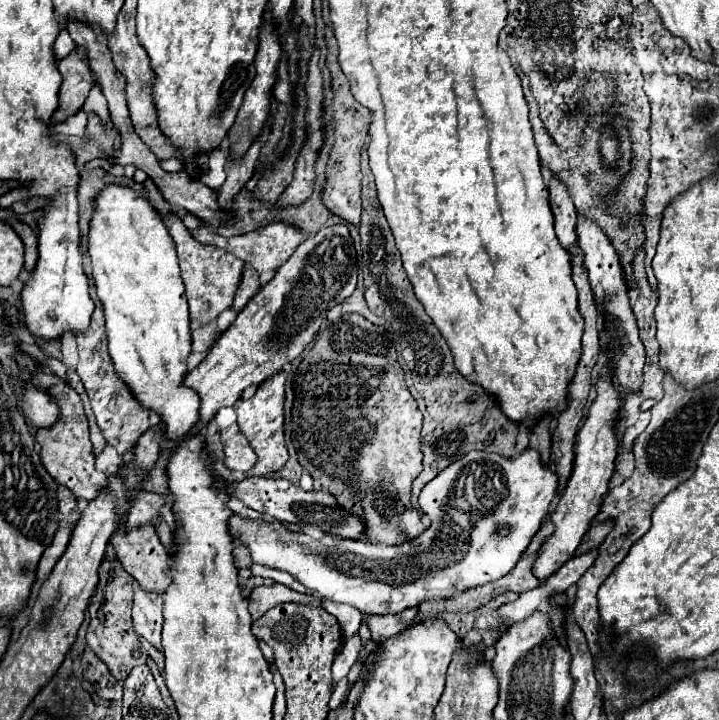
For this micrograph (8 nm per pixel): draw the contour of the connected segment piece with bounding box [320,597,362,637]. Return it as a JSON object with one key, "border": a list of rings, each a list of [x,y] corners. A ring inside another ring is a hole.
{"border":[[[320,597],[320,601],[322,601],[322,607],[338,619],[338,623],[340,623],[346,637],[352,637],[358,631],[360,621],[362,621],[360,611],[356,611],[352,605],[338,605],[338,603],[332,603],[332,601],[322,599],[322,597]]]}

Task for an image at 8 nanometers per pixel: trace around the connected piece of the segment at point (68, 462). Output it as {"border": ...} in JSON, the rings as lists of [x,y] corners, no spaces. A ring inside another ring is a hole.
{"border":[[[42,369],[34,375],[34,385],[44,389],[60,405],[58,423],[52,425],[50,429],[36,431],[36,441],[40,445],[40,457],[42,457],[46,471],[54,477],[56,483],[70,489],[76,499],[84,499],[84,501],[96,499],[102,491],[108,489],[108,475],[102,471],[96,471],[96,467],[94,467],[96,457],[92,451],[90,437],[88,437],[88,421],[84,415],[80,395],[70,385],[66,385],[62,379],[58,379],[56,375],[42,373]]]}

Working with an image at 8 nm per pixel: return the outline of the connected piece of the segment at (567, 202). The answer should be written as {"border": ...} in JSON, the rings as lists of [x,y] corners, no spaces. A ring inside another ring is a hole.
{"border":[[[550,177],[548,189],[550,189],[550,207],[554,213],[556,237],[562,243],[562,247],[570,249],[578,241],[578,237],[576,237],[576,223],[578,223],[576,207],[572,203],[572,197],[570,197],[566,185],[558,177]]]}

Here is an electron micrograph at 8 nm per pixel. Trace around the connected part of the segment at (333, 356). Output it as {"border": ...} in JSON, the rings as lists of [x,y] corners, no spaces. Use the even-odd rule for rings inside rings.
{"border":[[[344,313],[342,319],[330,323],[322,331],[310,353],[296,367],[292,391],[294,407],[290,439],[300,465],[312,473],[314,481],[318,481],[322,489],[330,491],[346,511],[352,511],[354,507],[362,513],[366,525],[370,525],[366,533],[368,541],[396,545],[421,535],[426,526],[416,509],[404,510],[404,507],[412,505],[400,499],[400,491],[408,491],[412,481],[422,471],[422,413],[404,383],[404,371],[398,363],[396,347],[388,333],[358,313]]]}

